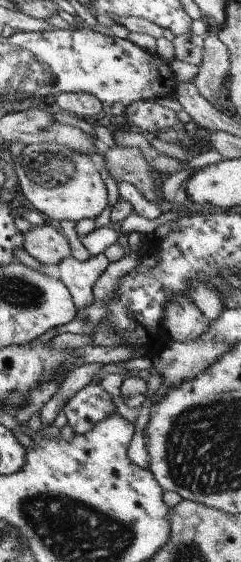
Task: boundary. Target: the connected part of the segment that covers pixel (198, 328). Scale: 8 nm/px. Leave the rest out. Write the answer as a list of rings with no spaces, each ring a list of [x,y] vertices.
[[[174,295],[164,309],[164,328],[169,340],[195,341],[204,334],[210,322],[189,299]]]

